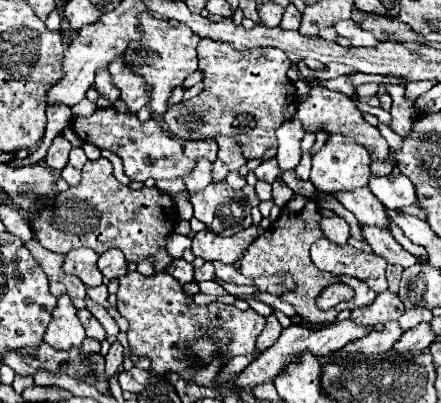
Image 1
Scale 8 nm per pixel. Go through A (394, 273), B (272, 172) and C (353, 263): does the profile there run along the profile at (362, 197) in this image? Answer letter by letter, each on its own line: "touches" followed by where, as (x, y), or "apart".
A: apart
B: apart
C: apart

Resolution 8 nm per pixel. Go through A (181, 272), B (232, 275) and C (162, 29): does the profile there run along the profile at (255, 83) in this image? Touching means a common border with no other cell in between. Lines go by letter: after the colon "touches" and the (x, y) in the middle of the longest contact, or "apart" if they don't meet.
A: apart
B: apart
C: touches (196, 53)

